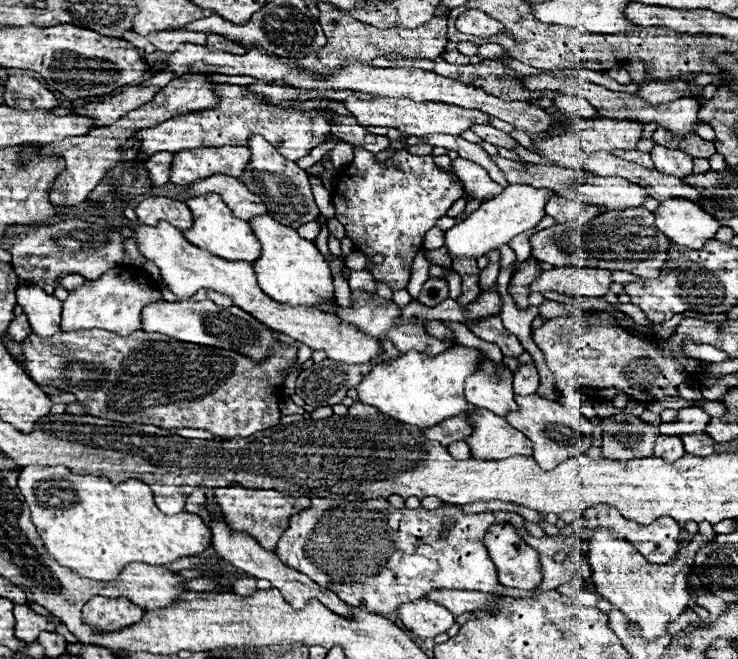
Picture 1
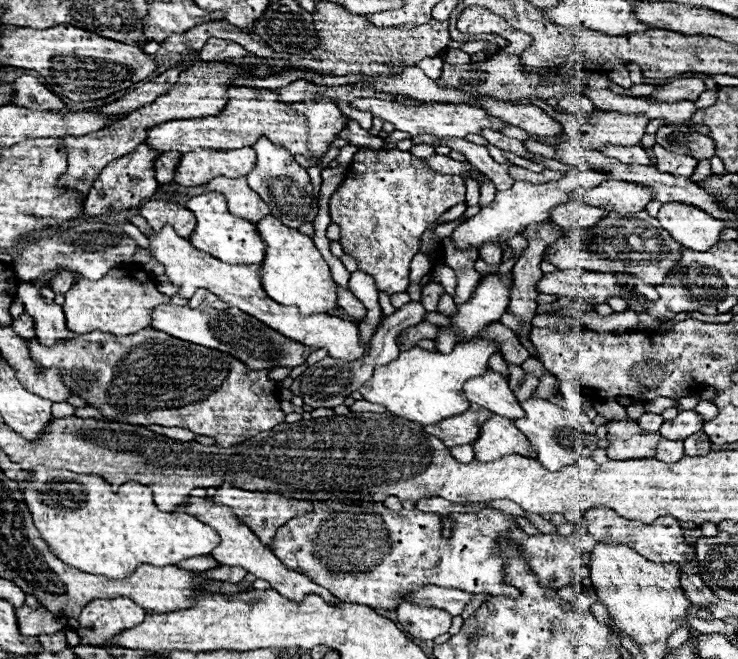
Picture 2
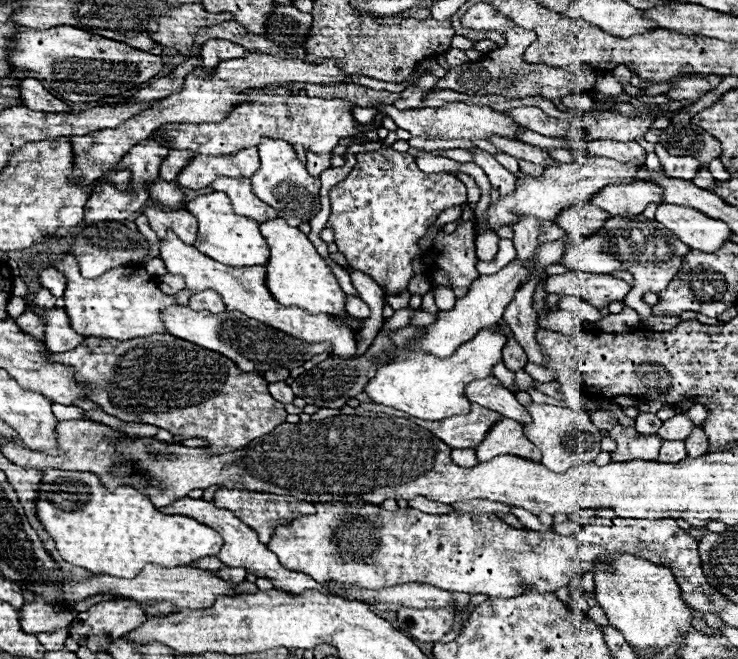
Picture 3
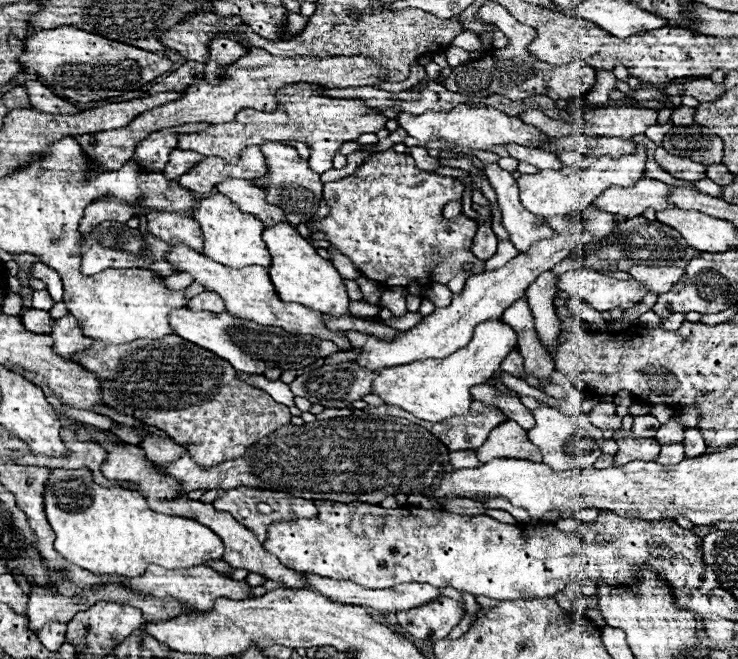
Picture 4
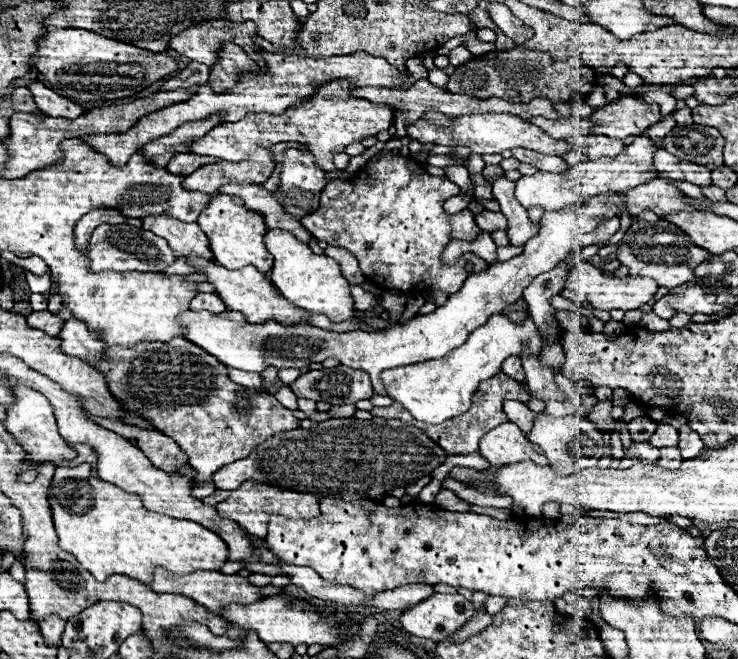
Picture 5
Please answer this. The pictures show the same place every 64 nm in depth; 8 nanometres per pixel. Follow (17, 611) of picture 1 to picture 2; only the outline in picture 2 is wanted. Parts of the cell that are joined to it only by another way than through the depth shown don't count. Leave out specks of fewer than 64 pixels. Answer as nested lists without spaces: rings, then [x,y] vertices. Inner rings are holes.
[[[30,606],[16,608],[18,630],[22,636],[40,636],[40,634],[54,634],[66,628],[66,620],[52,616],[46,608],[32,610]]]

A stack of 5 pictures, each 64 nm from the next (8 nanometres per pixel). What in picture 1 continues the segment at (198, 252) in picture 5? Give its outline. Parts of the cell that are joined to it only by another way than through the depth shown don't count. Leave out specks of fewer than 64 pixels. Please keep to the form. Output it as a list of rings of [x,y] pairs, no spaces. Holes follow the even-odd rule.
[[[162,196],[144,198],[136,204],[134,212],[136,218],[148,226],[156,226],[160,220],[166,220],[172,226],[186,230],[188,224],[192,224],[192,214],[188,212],[188,206],[172,198],[162,198]]]

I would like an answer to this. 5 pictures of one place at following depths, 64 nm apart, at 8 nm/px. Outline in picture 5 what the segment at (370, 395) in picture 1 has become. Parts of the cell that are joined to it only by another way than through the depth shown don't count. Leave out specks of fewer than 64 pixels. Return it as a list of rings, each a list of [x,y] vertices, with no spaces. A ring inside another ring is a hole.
[[[504,314],[492,316],[484,326],[476,328],[472,336],[460,348],[454,348],[448,356],[438,360],[416,362],[404,368],[390,368],[380,374],[386,394],[402,404],[416,420],[428,424],[440,424],[448,418],[464,414],[476,388],[482,380],[488,380],[500,372],[502,362],[508,356],[522,356],[522,342],[528,342],[528,352],[540,354],[542,336],[538,334],[534,322],[528,318],[524,324],[512,324]]]

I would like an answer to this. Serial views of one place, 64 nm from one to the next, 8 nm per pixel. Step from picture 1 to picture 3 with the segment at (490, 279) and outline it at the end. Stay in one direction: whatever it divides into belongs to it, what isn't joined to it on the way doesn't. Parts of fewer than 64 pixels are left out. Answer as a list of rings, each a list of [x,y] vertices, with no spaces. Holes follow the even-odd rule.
[[[482,232],[476,236],[476,256],[479,260],[491,261],[498,254],[500,238],[494,232]]]

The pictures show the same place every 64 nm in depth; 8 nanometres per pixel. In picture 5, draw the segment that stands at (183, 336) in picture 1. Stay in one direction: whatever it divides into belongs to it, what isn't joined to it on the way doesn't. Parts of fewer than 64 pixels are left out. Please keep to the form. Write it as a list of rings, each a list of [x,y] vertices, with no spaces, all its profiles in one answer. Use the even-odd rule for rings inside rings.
[[[604,194],[596,196],[596,200],[588,200],[588,204],[580,204],[580,208],[568,208],[568,212],[544,212],[540,224],[540,236],[528,240],[524,252],[520,256],[510,258],[508,262],[500,262],[488,266],[484,272],[468,276],[462,290],[452,294],[444,306],[438,306],[432,314],[416,316],[404,326],[388,326],[380,332],[326,332],[316,326],[296,326],[284,328],[282,324],[250,324],[240,316],[240,312],[192,312],[186,310],[178,314],[178,322],[184,328],[184,338],[204,348],[208,354],[216,356],[226,366],[246,370],[246,372],[262,372],[268,366],[276,368],[306,368],[312,362],[322,362],[330,356],[338,358],[340,364],[364,370],[372,378],[378,378],[382,370],[408,366],[424,360],[442,358],[454,348],[462,346],[468,336],[482,326],[490,316],[502,314],[506,306],[516,304],[522,298],[522,292],[530,286],[530,282],[542,274],[552,270],[558,262],[566,258],[566,240],[574,240],[580,234],[588,234],[596,228],[596,224],[604,218],[618,216],[616,208],[620,208],[620,194]]]

